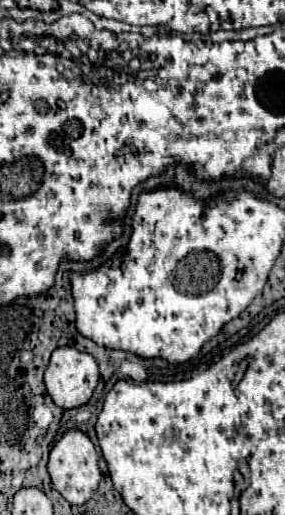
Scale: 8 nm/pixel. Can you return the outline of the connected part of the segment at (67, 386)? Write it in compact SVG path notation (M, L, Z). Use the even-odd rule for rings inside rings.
M57 347L45 369L45 385L55 401L63 409L85 405L93 389L99 383L97 361L73 347Z

